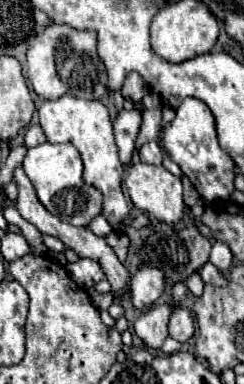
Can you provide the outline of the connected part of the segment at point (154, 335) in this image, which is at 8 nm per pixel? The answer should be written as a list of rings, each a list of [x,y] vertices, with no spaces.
[[[161,304],[147,308],[135,322],[135,334],[145,342],[147,348],[159,350],[167,338],[167,320],[173,306]]]

